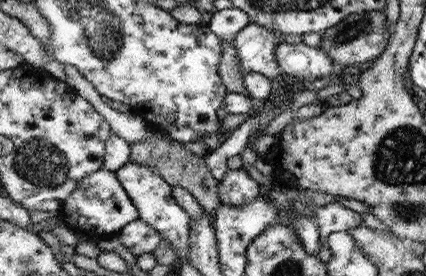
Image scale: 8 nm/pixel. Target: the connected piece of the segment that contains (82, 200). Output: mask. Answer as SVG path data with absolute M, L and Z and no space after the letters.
M102 168L84 179L76 191L64 200L58 219L72 232L83 232L88 240L102 242L104 238L118 235L133 220L140 219L140 214L116 174Z

